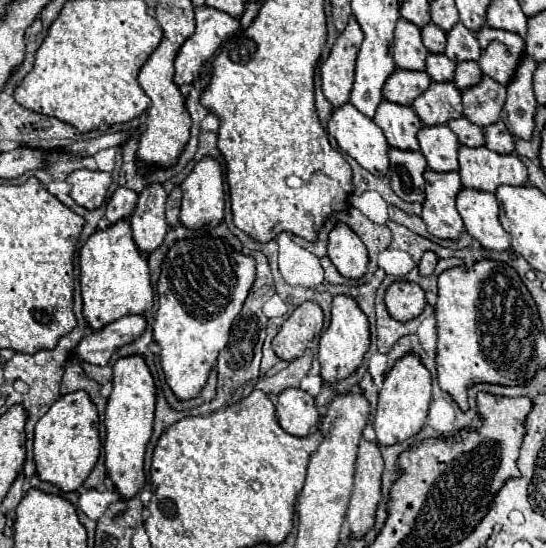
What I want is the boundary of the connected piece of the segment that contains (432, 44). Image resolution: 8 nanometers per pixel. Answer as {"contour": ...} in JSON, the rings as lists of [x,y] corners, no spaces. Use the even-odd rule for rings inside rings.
{"contour":[[[434,22],[422,26],[422,40],[430,52],[444,52],[446,48],[446,34]]]}

